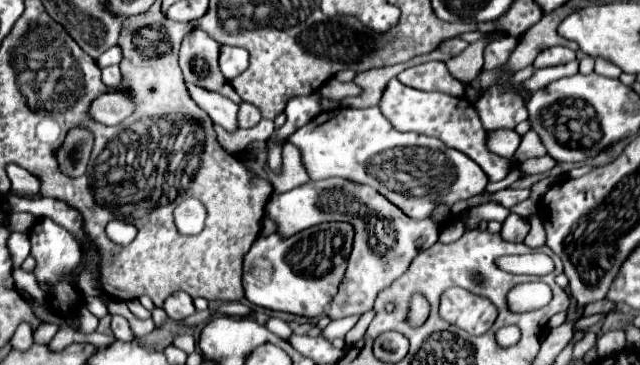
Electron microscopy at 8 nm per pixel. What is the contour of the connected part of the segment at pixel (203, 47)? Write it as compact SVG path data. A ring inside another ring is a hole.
M193 29L189 31L179 49L179 67L185 73L185 79L193 85L217 91L235 103L241 103L235 89L223 77L219 69L218 59L220 52L219 43L211 39L205 31Z

